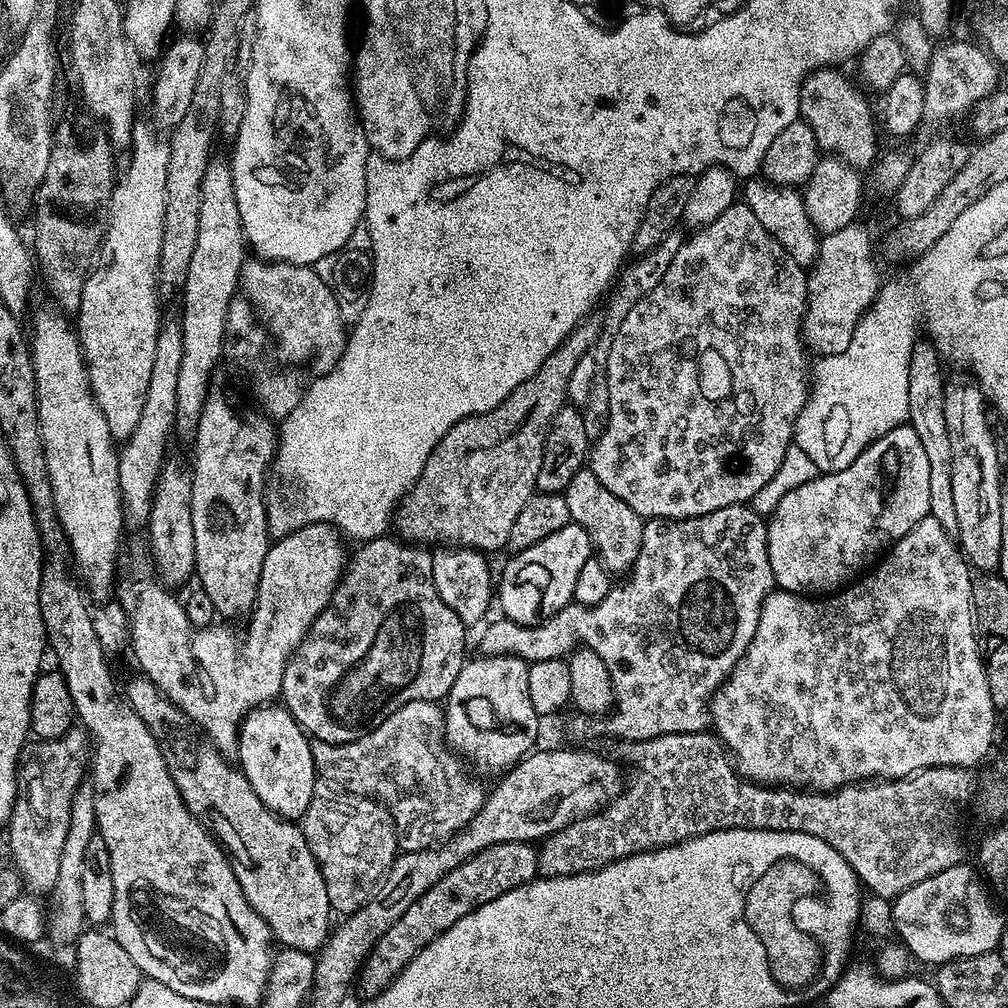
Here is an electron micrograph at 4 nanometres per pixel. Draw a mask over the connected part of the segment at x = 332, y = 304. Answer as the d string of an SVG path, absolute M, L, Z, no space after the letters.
M248 258L240 271L239 287L256 309L285 365L301 366L309 360L320 374L335 368L348 343L346 321L340 316L338 302L328 283L320 277L315 267Z

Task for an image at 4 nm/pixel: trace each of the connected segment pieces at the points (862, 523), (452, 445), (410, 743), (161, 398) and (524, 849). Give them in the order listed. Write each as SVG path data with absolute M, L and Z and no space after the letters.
M905 422L862 450L850 467L818 474L806 482L806 486L798 486L798 490L792 490L778 502L766 520L770 570L775 587L781 592L813 598L835 593L853 583L869 566L875 565L896 541L914 530L914 526L928 515L930 462L918 434L914 434L912 425Z
M589 314L577 324L576 328L569 336L558 346L556 352L552 352L542 362L540 369L534 373L526 382L522 382L522 386L518 386L504 401L502 401L494 410L483 412L477 416L470 418L462 418L462 422L458 422L454 426L450 426L450 430L446 430L446 434L442 438L442 442L438 442L438 446L434 446L434 450L430 454L430 458L426 458L426 466L422 466L422 474L417 478L416 483L412 485L407 496L396 506L394 513L394 532L401 541L411 542L416 546L455 546L458 548L474 548L478 552L485 554L493 554L501 548L507 549L508 539L510 538L510 526L514 526L514 522L518 519L518 514L522 514L522 506L526 506L526 502L536 492L536 479L538 478L538 470L542 466L542 454L544 453L544 443L548 437L548 428L552 424L554 414L558 414L558 410L566 407L568 399L567 386L570 381L571 371L577 365L583 355L591 353L592 348L601 338L601 317L596 314Z
M427 698L412 700L406 706L394 710L394 714L390 714L382 726L370 730L354 742L327 744L321 740L312 740L311 745L317 777L343 791L352 792L356 796L368 796L383 804L396 824L397 833L402 834L403 839L405 836L412 846L431 841L428 839L432 836L435 824L440 824L441 837L456 835L471 822L474 814L478 814L486 799L486 788L484 790L474 777L467 776L460 769L461 761L450 754L446 747L443 707Z
M165 319L155 342L155 358L147 387L146 402L134 431L119 451L119 488L124 504L125 525L140 529L148 522L157 479L166 462L166 446L177 414L178 371L182 364L182 332L177 319Z
M506 842L495 844L478 854L474 854L466 862L462 862L450 874L446 874L398 922L394 922L376 939L372 951L368 953L358 973L358 988L360 984L361 997L371 998L377 996L414 957L424 949L434 938L438 938L454 922L460 918L466 918L478 906L486 906L486 902L494 902L508 890L514 890L518 886L528 884L537 879L536 871L537 849L531 843L519 844L518 842Z

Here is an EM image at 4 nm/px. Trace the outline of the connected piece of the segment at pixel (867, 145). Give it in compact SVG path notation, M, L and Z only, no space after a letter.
M839 67L819 68L809 74L800 87L800 116L814 130L817 149L840 157L857 170L867 170L878 159L872 110L864 101L864 92L855 84L856 89L840 71Z

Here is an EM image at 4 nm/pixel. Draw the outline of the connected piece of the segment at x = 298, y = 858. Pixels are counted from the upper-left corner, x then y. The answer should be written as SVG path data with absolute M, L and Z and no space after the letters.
M136 674L136 677L129 682L126 702L134 710L134 714L138 714L142 722L146 722L150 734L154 734L162 750L162 758L166 758L170 778L174 778L174 786L178 786L178 794L182 802L186 802L190 814L194 814L194 818L216 837L220 847L228 853L228 859L232 861L234 878L238 878L238 886L242 886L246 902L250 902L250 906L254 906L254 910L262 914L266 926L270 926L273 937L283 947L313 954L319 953L330 935L334 913L330 906L330 898L326 898L326 882L322 882L322 874L314 862L314 854L310 854L310 846L304 837L303 827L299 823L275 816L264 805L262 798L254 794L243 772L233 765L231 768L228 765L231 763L221 756L220 751L209 744L199 731L191 727L183 728L179 724L185 719L182 710L178 710L178 706L174 706L167 698L161 696L158 686L154 686L154 682L150 682L147 676Z

